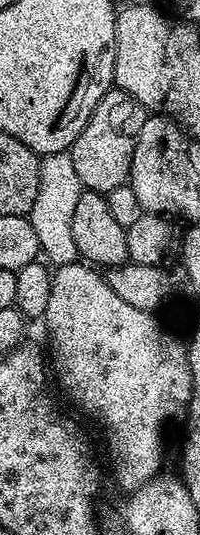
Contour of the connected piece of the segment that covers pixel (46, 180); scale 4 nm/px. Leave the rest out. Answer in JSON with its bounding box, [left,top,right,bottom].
[29,152,85,266]

